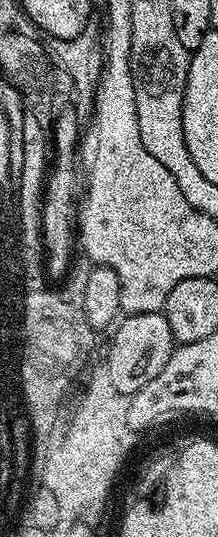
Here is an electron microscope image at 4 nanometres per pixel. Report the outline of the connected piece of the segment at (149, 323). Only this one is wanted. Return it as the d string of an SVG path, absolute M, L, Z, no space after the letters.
M162 312L132 313L124 316L114 326L111 335L105 372L116 394L130 395L141 391L141 387L145 387L149 379L154 379L161 367L165 367L165 363L169 363L169 355L177 348L173 331L169 331L169 323L163 318Z

